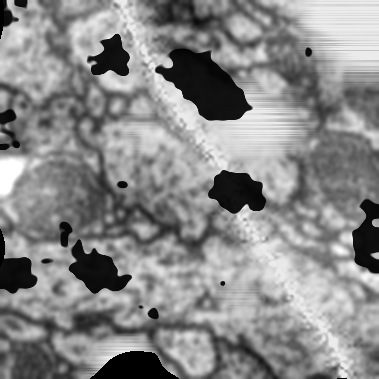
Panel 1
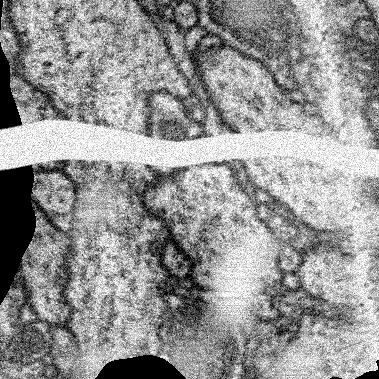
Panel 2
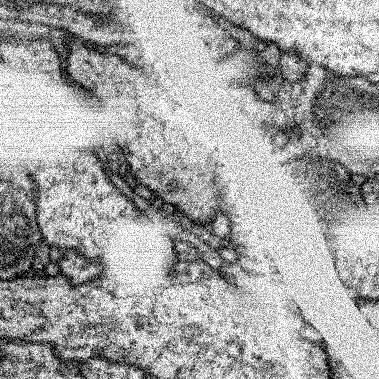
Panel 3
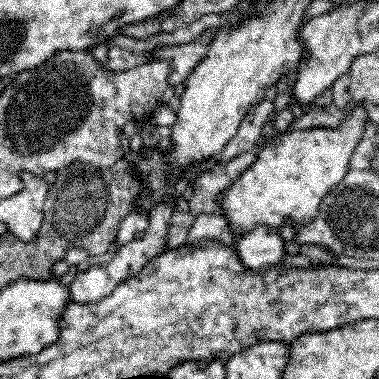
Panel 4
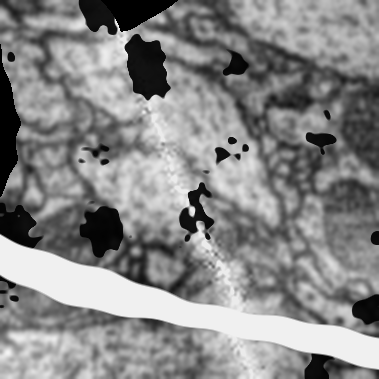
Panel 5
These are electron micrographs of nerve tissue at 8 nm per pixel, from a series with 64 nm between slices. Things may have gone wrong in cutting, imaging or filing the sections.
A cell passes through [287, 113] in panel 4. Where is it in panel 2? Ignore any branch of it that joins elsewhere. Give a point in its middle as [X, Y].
[287, 260]

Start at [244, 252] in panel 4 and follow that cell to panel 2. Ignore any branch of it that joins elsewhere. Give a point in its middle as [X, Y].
[179, 268]

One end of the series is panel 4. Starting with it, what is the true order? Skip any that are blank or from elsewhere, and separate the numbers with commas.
4, 5, 3, 1, 2

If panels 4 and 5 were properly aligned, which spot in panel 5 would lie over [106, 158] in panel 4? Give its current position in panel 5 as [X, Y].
[327, 186]

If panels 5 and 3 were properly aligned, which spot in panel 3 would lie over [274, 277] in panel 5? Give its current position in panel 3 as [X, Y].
[194, 252]

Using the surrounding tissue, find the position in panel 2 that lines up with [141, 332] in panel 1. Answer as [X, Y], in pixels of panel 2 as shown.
[69, 243]

